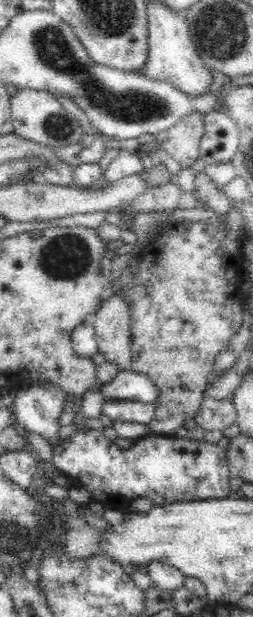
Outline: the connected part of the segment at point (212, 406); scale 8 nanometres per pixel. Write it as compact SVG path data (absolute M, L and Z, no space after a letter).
M204 396L196 413L197 426L205 430L226 430L237 422L232 399L212 399Z

